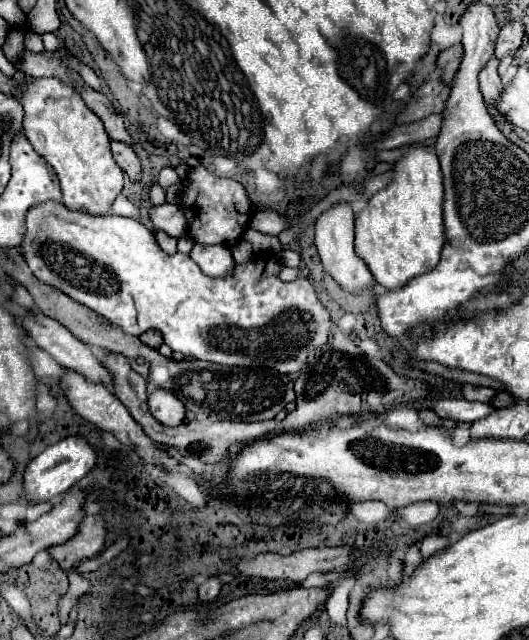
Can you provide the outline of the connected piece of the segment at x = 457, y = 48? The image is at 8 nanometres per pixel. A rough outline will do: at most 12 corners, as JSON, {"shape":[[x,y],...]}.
{"shape":[[455,44],[443,50],[437,64],[443,68],[443,82],[453,82],[463,46]]}

